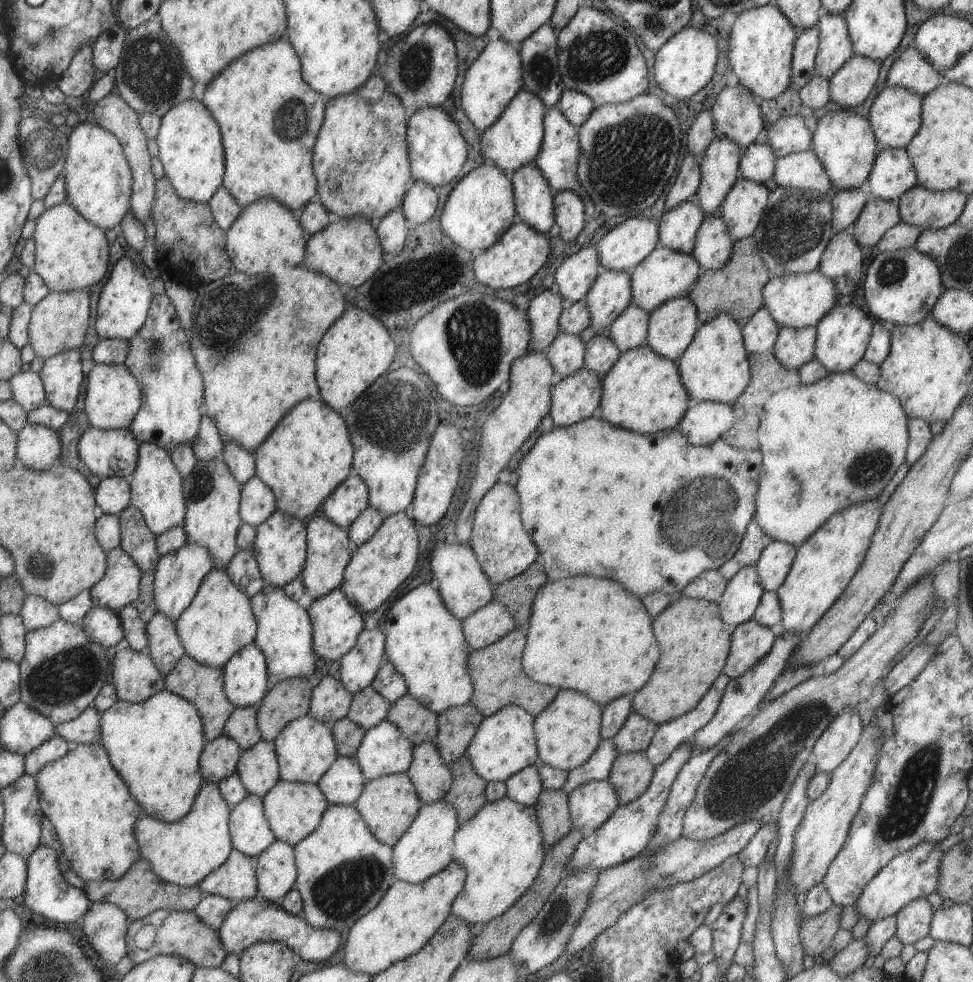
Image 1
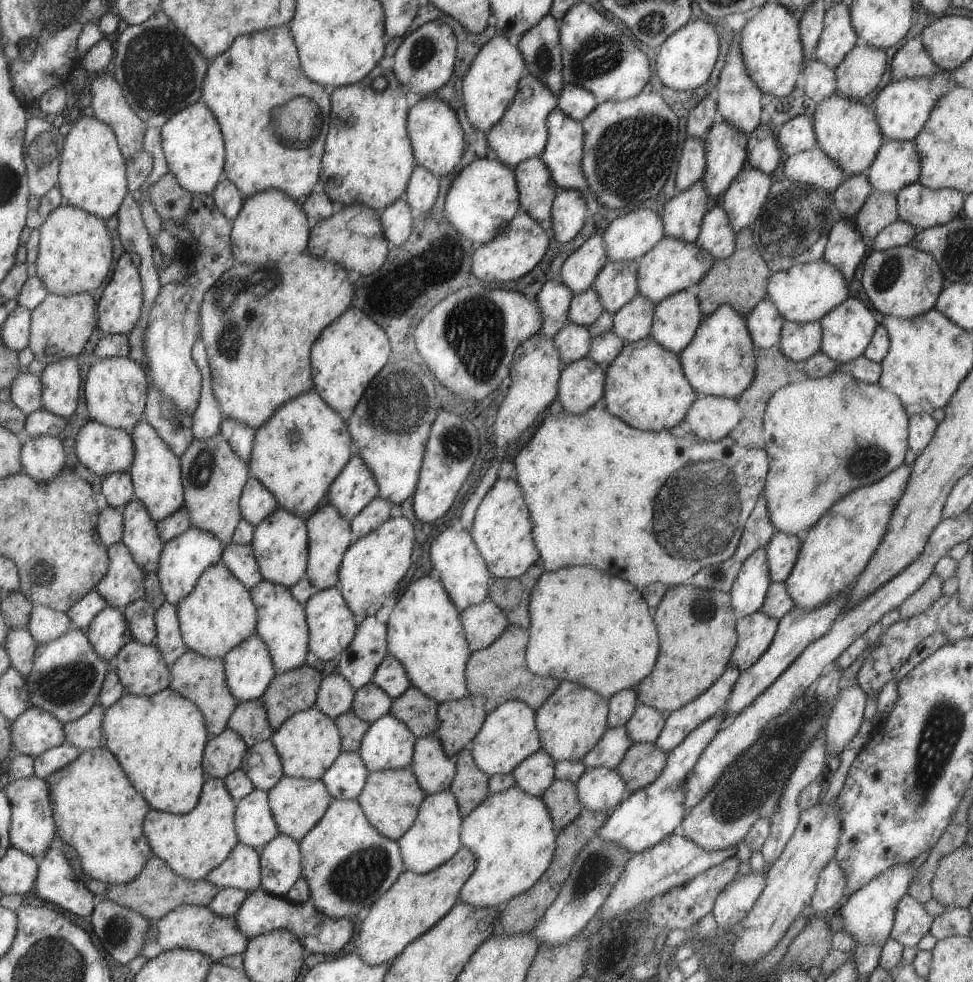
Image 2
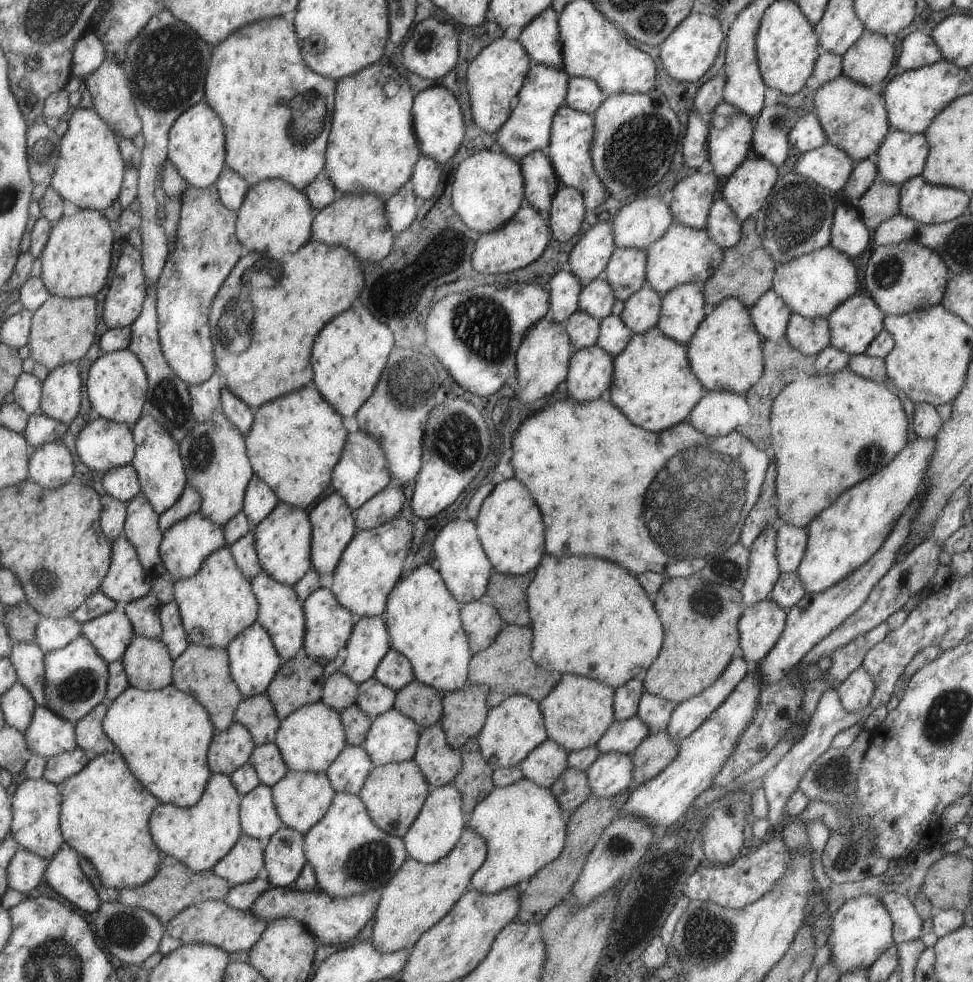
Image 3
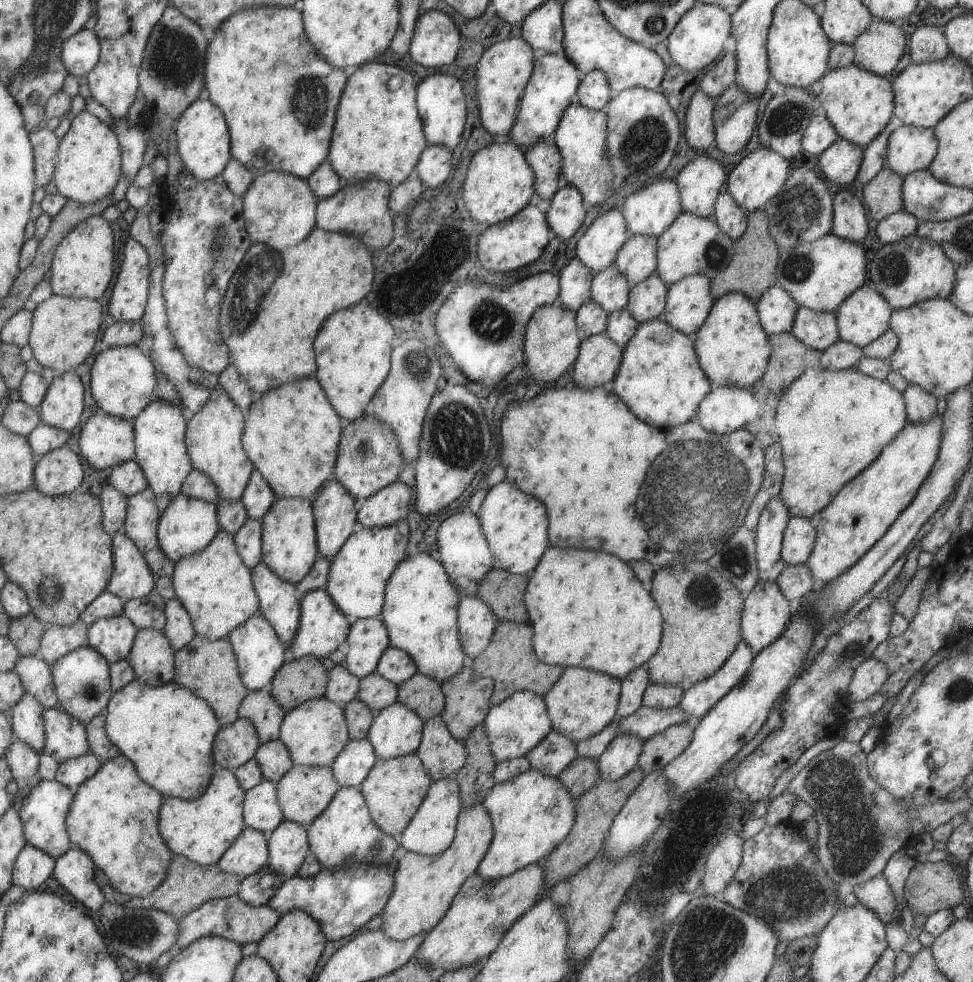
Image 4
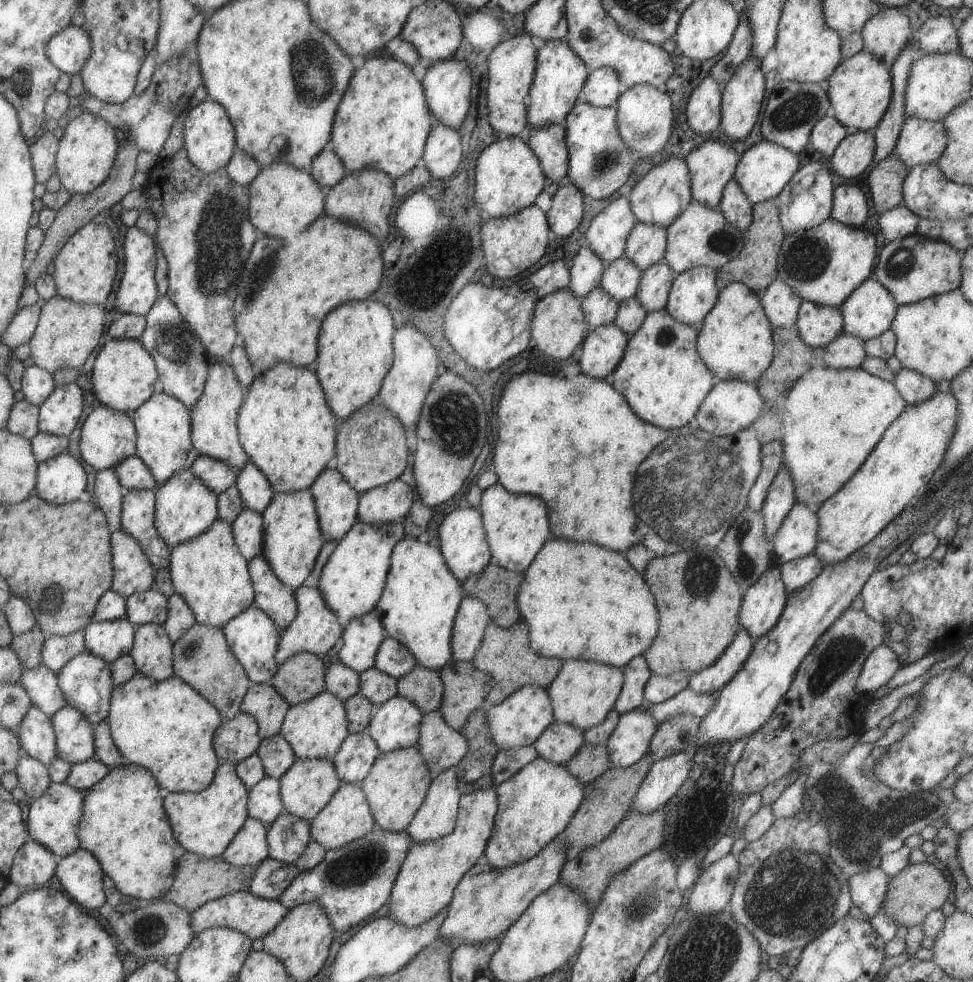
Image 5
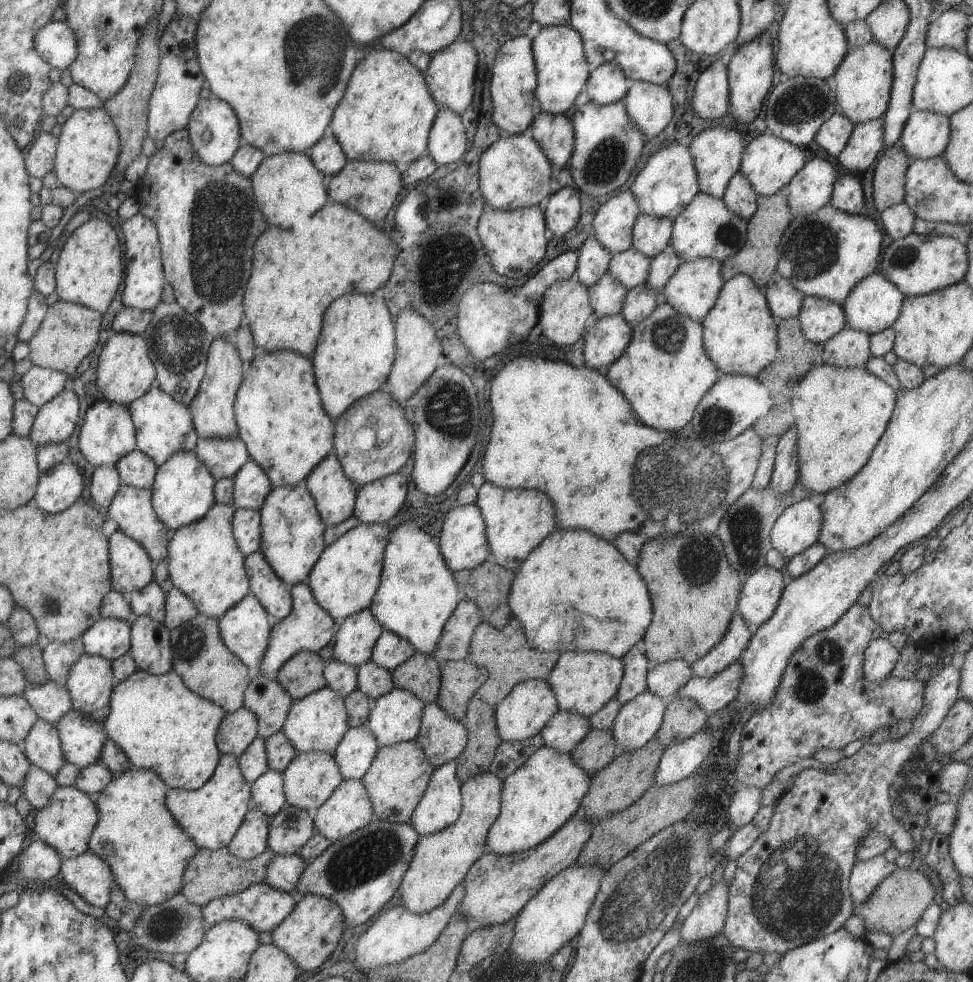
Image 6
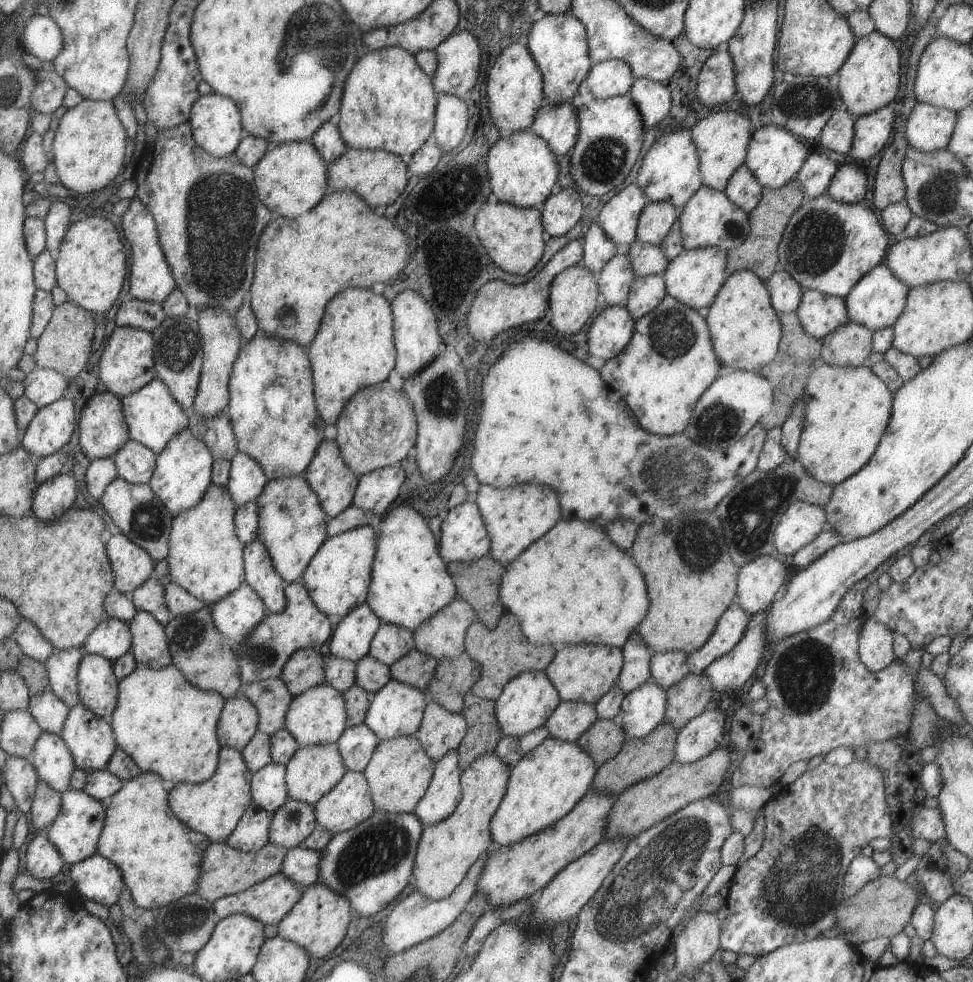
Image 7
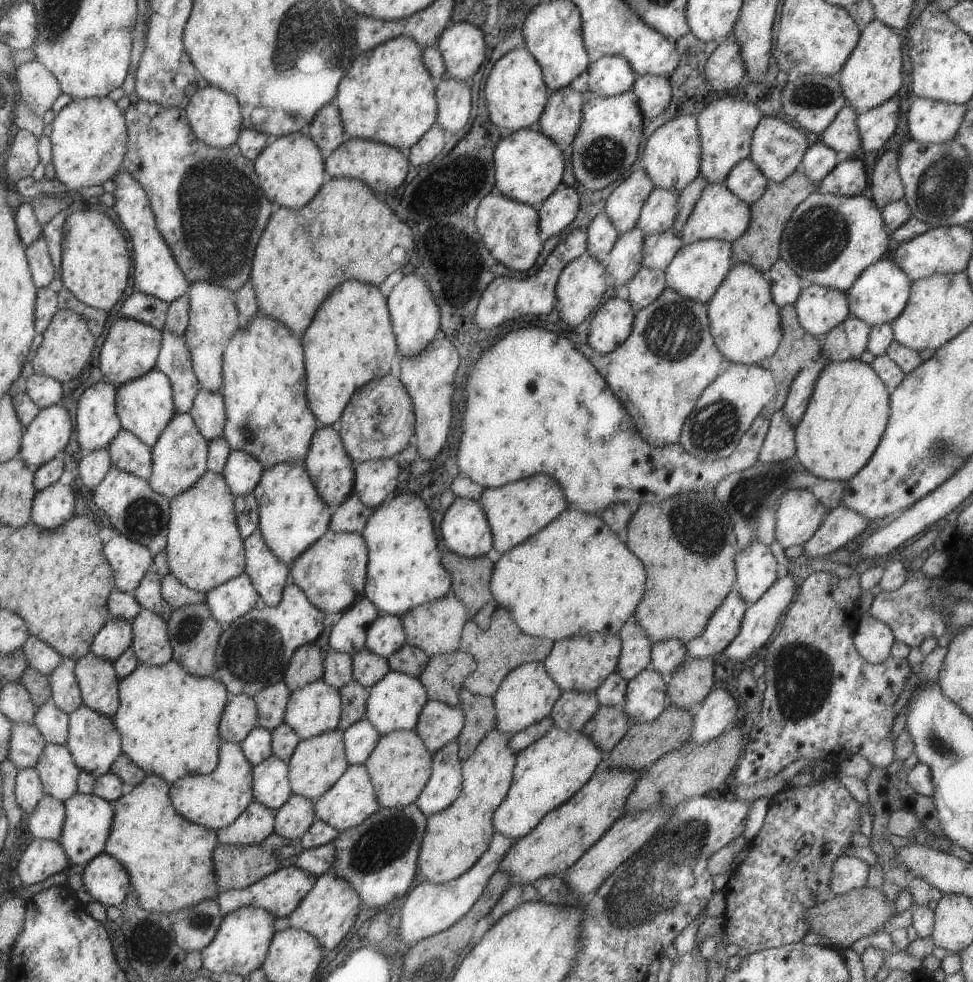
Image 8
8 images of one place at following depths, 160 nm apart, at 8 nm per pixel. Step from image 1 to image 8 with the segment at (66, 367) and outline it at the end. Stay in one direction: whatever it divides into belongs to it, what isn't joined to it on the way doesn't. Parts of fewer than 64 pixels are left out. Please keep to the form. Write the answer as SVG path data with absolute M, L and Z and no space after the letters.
M61 403L47 406L24 428L18 459L28 466L42 466L59 457L69 442L71 422Z

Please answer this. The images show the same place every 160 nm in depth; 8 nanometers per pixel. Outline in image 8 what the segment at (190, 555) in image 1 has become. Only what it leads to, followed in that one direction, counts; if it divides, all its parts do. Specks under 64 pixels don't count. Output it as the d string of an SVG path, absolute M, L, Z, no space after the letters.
M176 413L159 434L155 445L150 448L152 455L152 472L148 481L150 488L168 501L177 494L189 490L207 470L207 446L208 442L195 428L191 416L188 413Z

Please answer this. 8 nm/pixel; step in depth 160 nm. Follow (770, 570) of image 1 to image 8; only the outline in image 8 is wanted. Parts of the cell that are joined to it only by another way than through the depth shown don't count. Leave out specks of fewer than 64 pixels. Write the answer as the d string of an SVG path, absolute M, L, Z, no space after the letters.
M789 490L775 504L774 540L783 549L807 542L827 511L807 490Z

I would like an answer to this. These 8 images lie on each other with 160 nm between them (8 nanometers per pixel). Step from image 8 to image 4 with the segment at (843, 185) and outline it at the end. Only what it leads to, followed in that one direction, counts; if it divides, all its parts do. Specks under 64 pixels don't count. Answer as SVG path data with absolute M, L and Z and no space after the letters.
M841 190L832 199L832 229L837 237L860 243L867 234L867 218L859 200L849 191Z

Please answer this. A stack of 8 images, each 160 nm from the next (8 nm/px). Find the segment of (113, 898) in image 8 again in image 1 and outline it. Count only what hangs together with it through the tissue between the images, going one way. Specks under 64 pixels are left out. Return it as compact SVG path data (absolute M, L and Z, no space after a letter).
M39 845L26 858L26 881L23 894L24 904L31 910L43 916L49 922L55 924L70 924L81 920L82 916L89 910L89 897L84 890L70 885L59 870L55 850L47 845Z

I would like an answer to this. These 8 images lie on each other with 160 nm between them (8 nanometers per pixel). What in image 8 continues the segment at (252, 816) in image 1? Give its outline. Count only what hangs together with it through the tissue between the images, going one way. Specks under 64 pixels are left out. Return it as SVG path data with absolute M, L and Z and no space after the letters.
M270 755L251 770L254 801L277 811L292 794L287 778L288 764Z

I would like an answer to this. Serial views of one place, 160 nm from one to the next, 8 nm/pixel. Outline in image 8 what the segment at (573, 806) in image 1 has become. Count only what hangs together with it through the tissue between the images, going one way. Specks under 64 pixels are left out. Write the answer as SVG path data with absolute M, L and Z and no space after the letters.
M652 667L626 682L622 712L634 723L653 722L666 708L666 683Z

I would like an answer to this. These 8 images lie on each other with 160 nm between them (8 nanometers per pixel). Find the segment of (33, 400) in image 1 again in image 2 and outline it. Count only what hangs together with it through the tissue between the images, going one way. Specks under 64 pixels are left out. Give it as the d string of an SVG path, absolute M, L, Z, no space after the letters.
M19 373L10 386L10 400L21 412L30 412L42 408L40 377L30 373Z

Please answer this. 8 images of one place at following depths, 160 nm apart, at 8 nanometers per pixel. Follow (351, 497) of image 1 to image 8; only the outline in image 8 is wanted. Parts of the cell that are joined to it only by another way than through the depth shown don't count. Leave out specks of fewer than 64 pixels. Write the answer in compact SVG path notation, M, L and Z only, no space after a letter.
M385 374L385 376L375 378L375 380L371 380L355 389L355 393L351 394L341 414L339 424L341 424L341 427L338 434L341 438L343 449L354 464L394 457L408 446L408 438L411 434L414 434L414 409L411 398L398 378Z

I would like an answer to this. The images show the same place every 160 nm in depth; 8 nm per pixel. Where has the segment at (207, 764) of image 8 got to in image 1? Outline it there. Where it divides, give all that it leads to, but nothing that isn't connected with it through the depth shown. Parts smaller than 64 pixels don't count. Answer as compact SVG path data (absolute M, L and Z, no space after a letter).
M165 688L143 702L118 700L100 713L99 728L99 744L145 814L170 823L191 810L203 783L198 758L207 740L198 710L188 700Z

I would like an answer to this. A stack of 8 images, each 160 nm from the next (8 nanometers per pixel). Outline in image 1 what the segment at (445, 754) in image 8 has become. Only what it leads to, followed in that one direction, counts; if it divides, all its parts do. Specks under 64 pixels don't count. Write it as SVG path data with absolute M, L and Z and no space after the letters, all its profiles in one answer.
M445 799L422 804L405 834L392 846L396 880L415 884L443 870L452 861L453 835L458 826L455 809Z

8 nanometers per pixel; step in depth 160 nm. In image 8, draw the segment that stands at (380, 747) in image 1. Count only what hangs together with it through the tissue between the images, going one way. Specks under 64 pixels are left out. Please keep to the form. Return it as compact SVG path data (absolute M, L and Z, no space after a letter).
M390 671L369 688L365 719L377 730L379 736L397 730L414 731L420 711L427 700L425 688L418 678Z

